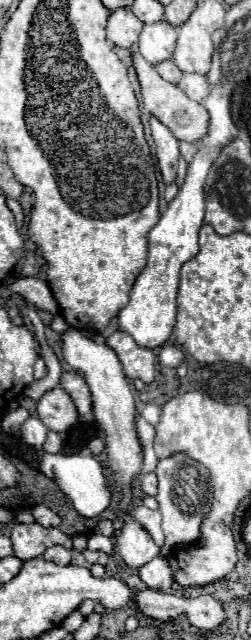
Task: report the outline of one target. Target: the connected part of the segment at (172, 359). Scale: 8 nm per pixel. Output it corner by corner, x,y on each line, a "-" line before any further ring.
164,345
162,351
160,351
158,361
160,361
160,365
164,365
164,367
172,367
172,369
176,369
176,367
182,365
182,361
184,361
184,353
182,353
182,349
176,347
176,345

